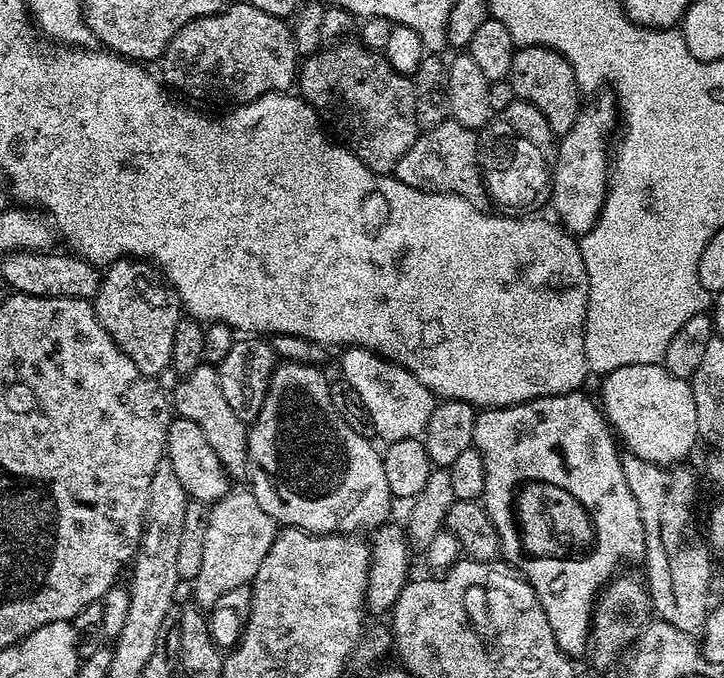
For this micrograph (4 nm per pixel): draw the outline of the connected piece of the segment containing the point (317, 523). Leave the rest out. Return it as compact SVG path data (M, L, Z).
M289 362L277 363L276 369L272 372L272 377L268 383L268 393L264 395L264 401L260 407L260 412L255 420L251 421L246 432L246 447L248 450L248 470L246 480L249 480L250 490L254 498L258 498L258 506L270 514L270 518L276 520L277 525L289 528L301 528L304 532L315 532L318 536L331 536L333 534L364 534L369 530L375 530L389 519L394 505L394 497L390 490L390 485L386 482L386 470L384 469L384 458L381 449L375 448L369 437L358 434L350 430L346 418L338 414L334 402L330 398L332 385L329 377L324 377L323 367L315 364L292 364Z

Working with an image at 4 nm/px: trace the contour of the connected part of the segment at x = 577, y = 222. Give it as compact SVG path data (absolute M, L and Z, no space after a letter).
M596 94L580 109L574 126L559 137L556 166L552 173L551 207L556 207L555 219L567 231L583 234L593 228L608 196L610 179L610 140L608 135L618 124L618 108L613 97Z

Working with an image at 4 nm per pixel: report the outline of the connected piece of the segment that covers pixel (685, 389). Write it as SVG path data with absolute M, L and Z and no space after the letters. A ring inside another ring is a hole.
M663 363L618 366L618 370L607 373L603 380L599 396L602 411L627 451L646 462L665 466L687 461L684 459L698 444L698 414L694 410L694 394L689 381L674 378Z

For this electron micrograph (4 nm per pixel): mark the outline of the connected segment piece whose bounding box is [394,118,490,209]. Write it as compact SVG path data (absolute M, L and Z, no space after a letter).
M451 118L438 126L421 131L414 146L402 154L394 173L396 179L423 192L453 192L469 200L476 208L487 209L490 197L480 174L480 141L473 129Z

